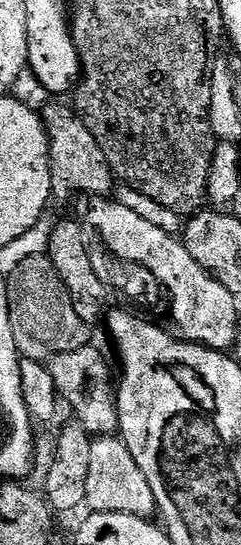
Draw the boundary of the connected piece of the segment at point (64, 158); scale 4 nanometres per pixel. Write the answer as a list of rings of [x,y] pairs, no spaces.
[[[50,100],[46,107],[41,107],[40,117],[50,145],[50,181],[62,190],[75,190],[85,196],[106,196],[115,189],[116,179],[108,160],[96,144],[96,136],[88,132],[84,120],[75,112],[73,105],[66,106],[62,100]]]

